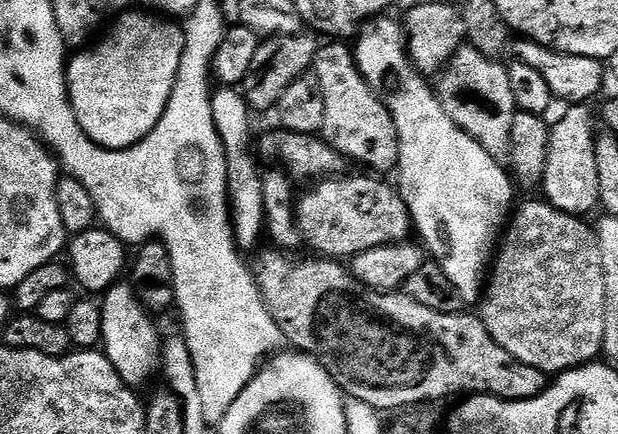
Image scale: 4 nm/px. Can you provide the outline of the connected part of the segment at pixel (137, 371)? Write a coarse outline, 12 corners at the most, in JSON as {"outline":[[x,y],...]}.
{"outline":[[132,285],[101,300],[103,352],[133,389],[149,381],[162,337]]}

